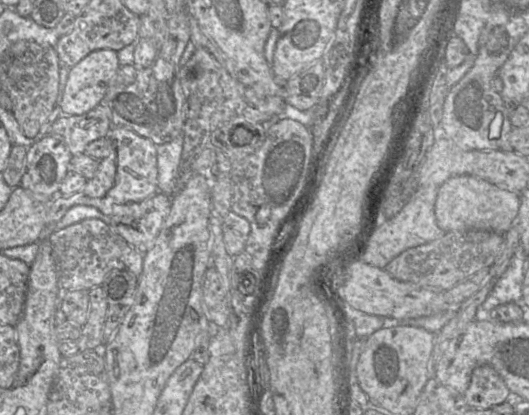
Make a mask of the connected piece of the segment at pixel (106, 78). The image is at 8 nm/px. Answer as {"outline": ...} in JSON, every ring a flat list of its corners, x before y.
{"outline":[[96,50,70,68,62,95,62,115,83,115,98,106,120,68,117,52]]}

